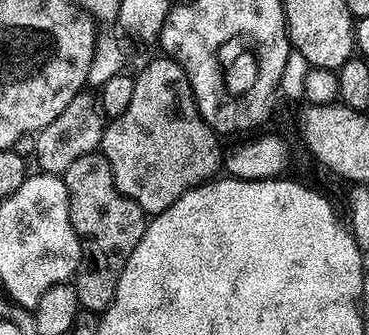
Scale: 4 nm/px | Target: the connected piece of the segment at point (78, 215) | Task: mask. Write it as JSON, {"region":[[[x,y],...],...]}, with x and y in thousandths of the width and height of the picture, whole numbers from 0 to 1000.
{"region":[[[271,451],[225,460],[225,472],[192,484],[192,496],[182,496],[182,507],[171,519],[171,534],[187,582],[192,663],[203,675],[209,701],[220,710],[220,788],[209,797],[203,827],[214,901],[228,928],[271,937],[287,931],[301,913],[301,901],[312,890],[312,866],[322,854],[322,830],[344,794],[344,770],[355,770],[355,746],[366,746],[366,734],[377,734],[377,710],[388,710],[398,636],[363,597],[347,597],[312,555],[301,496]]]}

